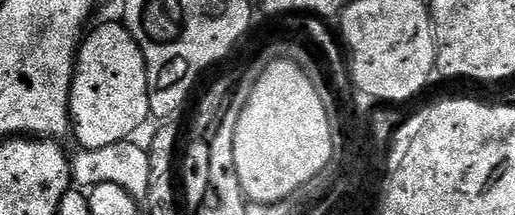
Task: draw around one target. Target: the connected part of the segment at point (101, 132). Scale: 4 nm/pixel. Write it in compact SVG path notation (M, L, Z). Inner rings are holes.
M121 21L106 22L92 30L83 37L78 47L74 79L70 85L72 138L79 142L77 145L83 150L99 150L125 143L125 138L132 137L152 118L148 100L148 72L144 52L140 52L140 44L136 44L136 40Z

